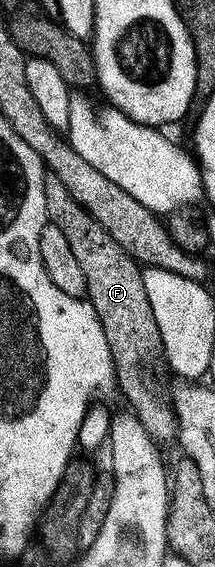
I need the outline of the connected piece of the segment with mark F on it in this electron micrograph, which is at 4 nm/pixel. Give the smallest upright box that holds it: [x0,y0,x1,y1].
[44,173,177,445]

